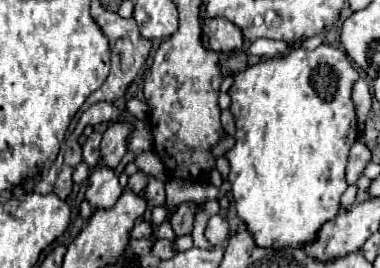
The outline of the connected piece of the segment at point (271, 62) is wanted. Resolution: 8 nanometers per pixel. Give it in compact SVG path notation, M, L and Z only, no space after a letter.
M325 43L313 51L298 48L285 53L285 55L279 55L279 57L263 59L257 65L247 67L245 71L235 75L235 83L229 89L229 97L231 97L229 109L233 113L237 131L235 131L235 145L233 145L233 149L229 149L225 153L225 157L227 157L229 167L231 167L229 183L233 187L233 199L237 205L237 213L247 223L249 231L255 235L255 243L259 243L259 247L303 247L305 243L315 239L315 231L319 231L319 227L323 223L331 221L339 213L339 199L347 189L347 181L345 181L347 155L349 155L349 147L357 139L357 115L355 115L353 99L351 99L351 89L353 89L357 79L359 79L359 71L351 63L351 59L345 55L345 51Z

